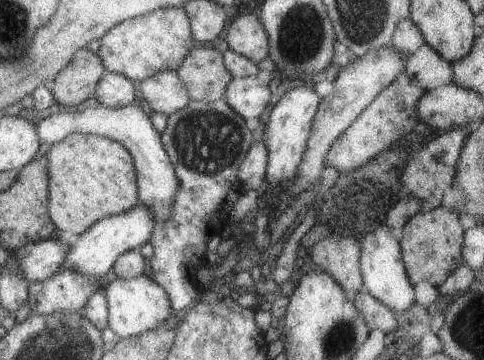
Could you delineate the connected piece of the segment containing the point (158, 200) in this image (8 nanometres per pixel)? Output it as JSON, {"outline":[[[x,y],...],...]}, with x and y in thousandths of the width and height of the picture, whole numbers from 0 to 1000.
{"outline":[[[291,283],[269,286],[248,300],[223,300],[205,289],[186,300],[122,308],[81,333],[72,347],[83,394],[101,403],[132,389],[147,372],[217,378],[258,403],[258,414],[279,442],[285,514],[283,567],[302,569],[314,586],[322,608],[322,631],[329,631],[351,600],[368,503],[351,436],[337,408],[333,372],[320,358],[308,325],[308,308]]]}

